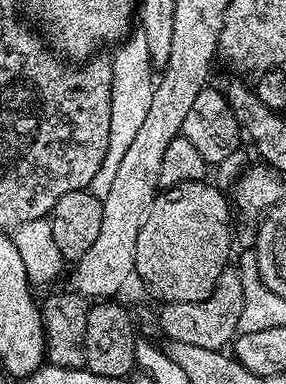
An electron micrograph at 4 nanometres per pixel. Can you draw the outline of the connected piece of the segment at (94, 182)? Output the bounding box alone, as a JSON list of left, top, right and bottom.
[89,32,156,199]

